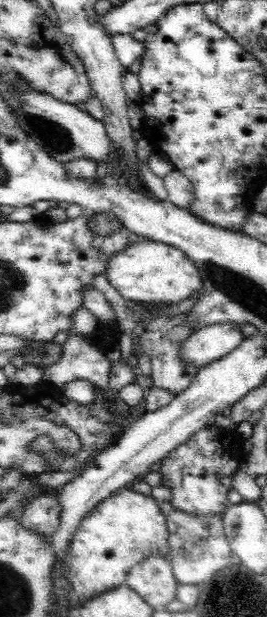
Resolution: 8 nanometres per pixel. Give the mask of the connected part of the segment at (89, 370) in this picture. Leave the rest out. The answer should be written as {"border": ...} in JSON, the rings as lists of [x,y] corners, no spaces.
{"border":[[[73,335],[66,343],[59,366],[45,369],[37,377],[43,384],[49,382],[59,388],[73,380],[89,380],[95,386],[113,392],[110,383],[113,364],[83,336]]]}

